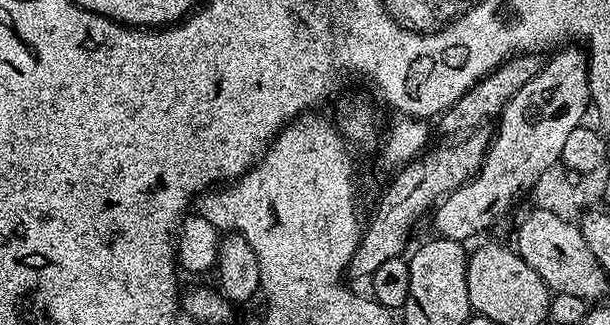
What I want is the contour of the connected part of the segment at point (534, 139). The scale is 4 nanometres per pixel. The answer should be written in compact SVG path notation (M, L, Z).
M561 49L556 53L561 59L553 55L502 109L497 133L492 136L479 171L439 199L433 211L436 236L467 241L490 223L493 214L503 212L521 189L530 188L542 171L552 168L553 163L537 156L547 153L557 159L562 155L569 137L578 130L576 120L590 96L582 88L567 83L567 52Z

